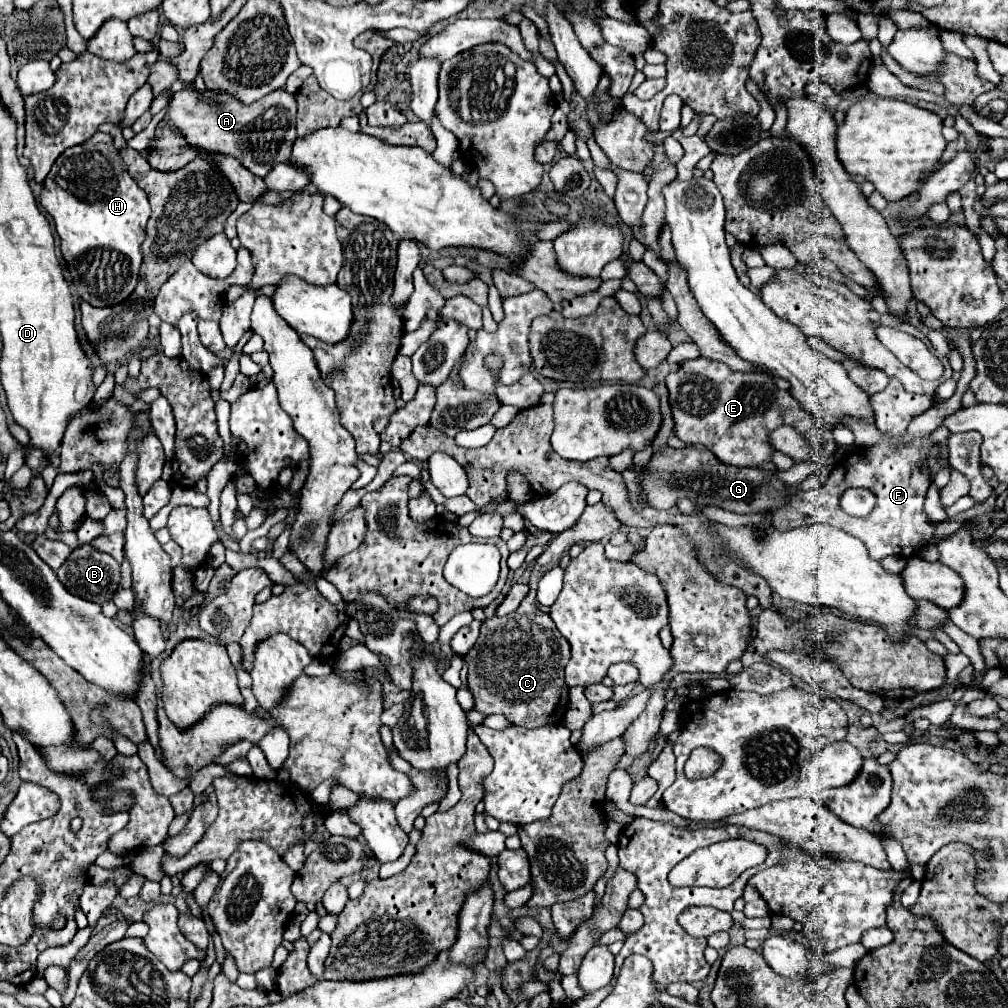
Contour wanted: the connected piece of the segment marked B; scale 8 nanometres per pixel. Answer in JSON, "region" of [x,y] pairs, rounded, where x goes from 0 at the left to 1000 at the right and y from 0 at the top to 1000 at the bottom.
{"region":[[[81,541],[69,549],[56,570],[69,588],[93,598],[103,598],[111,594],[117,584],[119,561],[109,551]]]}

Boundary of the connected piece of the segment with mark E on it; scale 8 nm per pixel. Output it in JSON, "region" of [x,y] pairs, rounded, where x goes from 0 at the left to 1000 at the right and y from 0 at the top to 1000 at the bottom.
{"region":[[[698,354],[679,358],[673,368],[665,370],[661,376],[663,388],[665,388],[665,404],[669,412],[669,428],[671,434],[675,434],[681,439],[687,441],[698,441],[704,445],[716,459],[728,461],[728,463],[752,463],[760,457],[764,457],[766,443],[762,441],[762,430],[766,430],[774,422],[784,422],[794,430],[802,430],[808,424],[806,414],[802,414],[794,402],[790,402],[788,394],[782,388],[774,388],[768,382],[768,376],[760,370],[726,370],[722,362],[712,358],[702,358]]]}

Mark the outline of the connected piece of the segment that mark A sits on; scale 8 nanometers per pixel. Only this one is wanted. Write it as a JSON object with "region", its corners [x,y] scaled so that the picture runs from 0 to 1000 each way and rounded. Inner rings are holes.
{"region":[[[181,88],[173,94],[165,116],[159,120],[159,126],[161,124],[179,128],[190,144],[200,146],[206,152],[212,150],[234,156],[248,172],[262,178],[270,164],[286,158],[290,140],[294,138],[294,100],[292,94],[276,88],[244,106],[224,92],[196,92],[194,88]]]}

